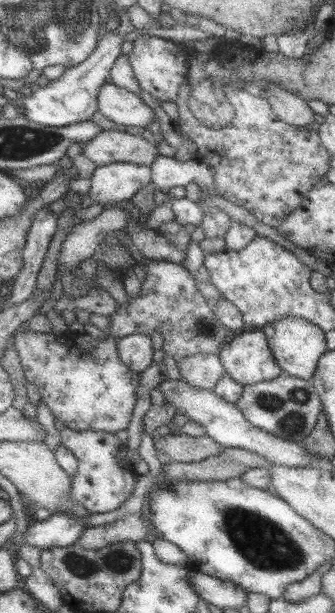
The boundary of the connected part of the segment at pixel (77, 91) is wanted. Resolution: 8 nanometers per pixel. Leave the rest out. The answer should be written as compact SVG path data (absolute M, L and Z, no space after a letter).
M105 30L105 34L99 40L98 50L95 50L95 53L91 54L85 63L66 69L58 79L50 81L48 85L39 87L34 92L26 92L25 100L22 100L27 112L26 117L38 124L58 128L91 121L91 118L99 111L99 91L109 82L115 62L122 55L121 44L127 38L115 34L114 31Z

